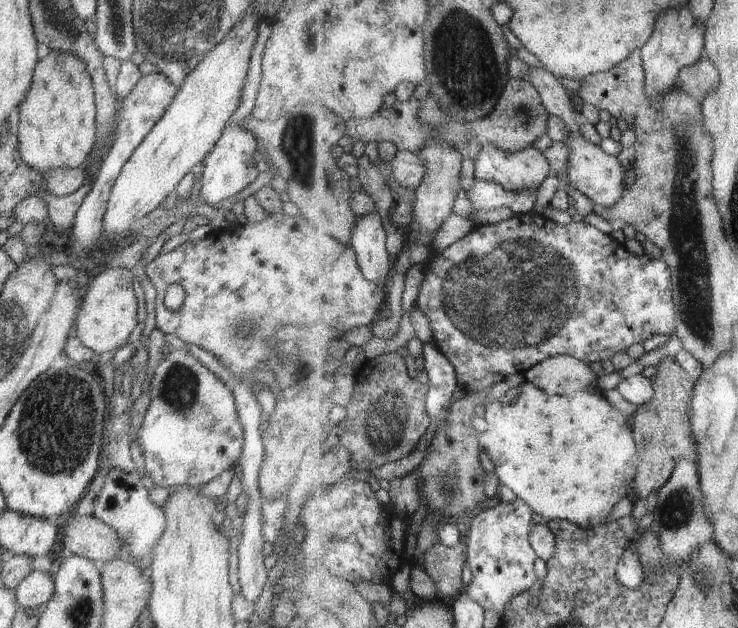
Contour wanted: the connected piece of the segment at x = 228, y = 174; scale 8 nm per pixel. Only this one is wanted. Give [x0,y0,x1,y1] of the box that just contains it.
[201,124,260,206]

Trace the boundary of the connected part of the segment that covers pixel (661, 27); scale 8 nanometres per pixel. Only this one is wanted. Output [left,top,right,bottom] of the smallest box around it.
[644,8,707,99]

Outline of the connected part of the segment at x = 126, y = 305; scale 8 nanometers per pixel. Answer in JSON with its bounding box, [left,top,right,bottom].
[73,267,138,354]

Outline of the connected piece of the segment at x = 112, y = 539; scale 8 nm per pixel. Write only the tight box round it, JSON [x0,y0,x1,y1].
[59,513,121,564]

